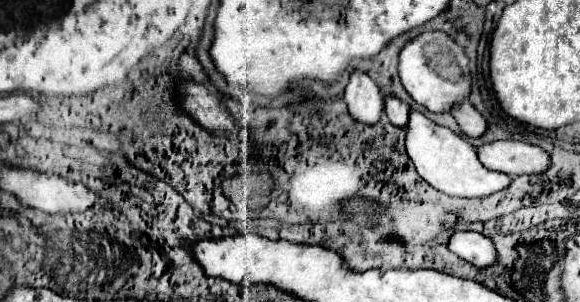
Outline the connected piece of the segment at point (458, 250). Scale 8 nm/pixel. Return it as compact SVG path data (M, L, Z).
M454 231L448 239L448 249L476 267L488 267L496 261L496 249L482 233Z

